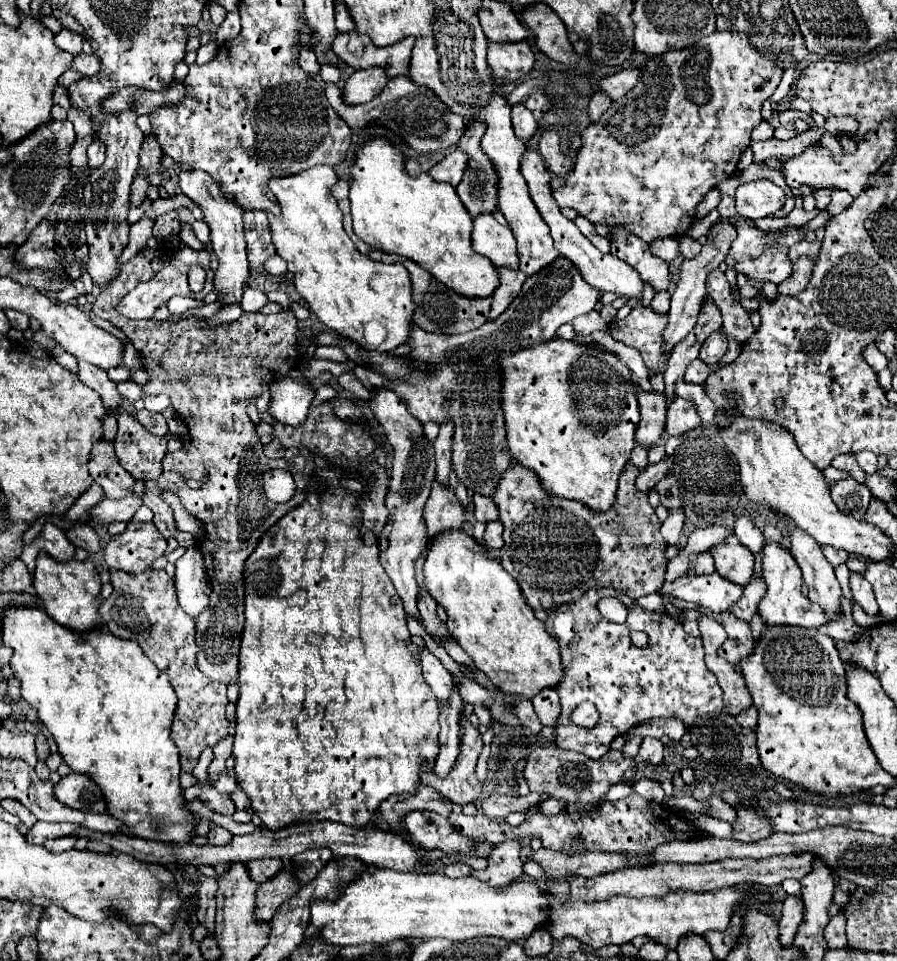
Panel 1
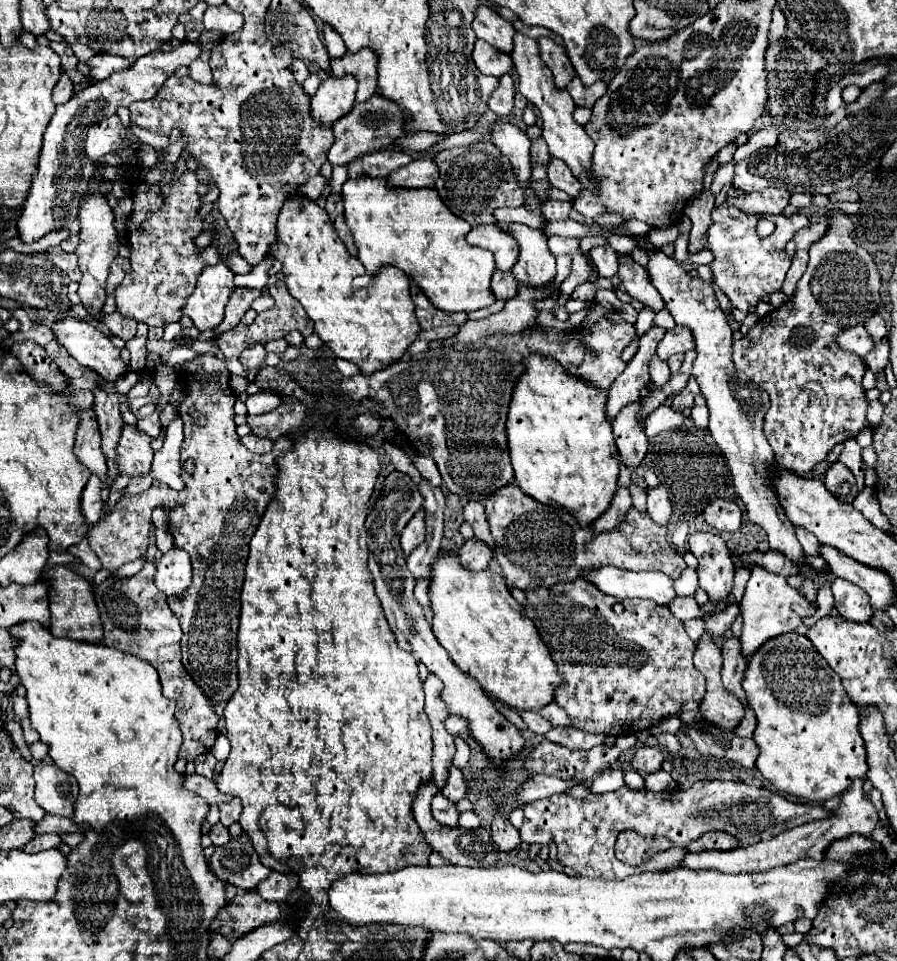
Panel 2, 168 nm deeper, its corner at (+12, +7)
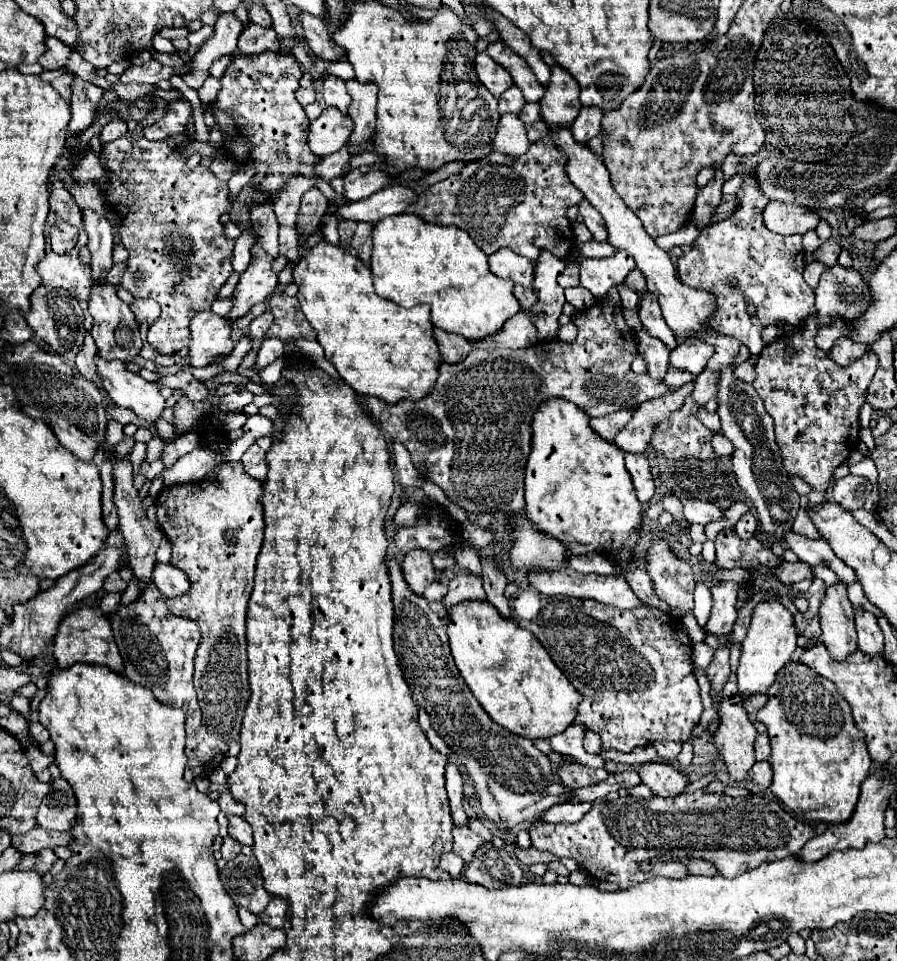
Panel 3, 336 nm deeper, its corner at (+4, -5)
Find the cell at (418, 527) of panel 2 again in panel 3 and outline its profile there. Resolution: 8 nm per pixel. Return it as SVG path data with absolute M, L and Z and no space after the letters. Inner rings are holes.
M411 551L409 555L405 555L401 567L407 583L417 595L421 595L425 587L435 581L435 567L431 555L425 555L425 551Z

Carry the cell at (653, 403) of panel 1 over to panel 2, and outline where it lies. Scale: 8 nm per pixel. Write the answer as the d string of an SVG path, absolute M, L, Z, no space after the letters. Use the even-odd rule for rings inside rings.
M639 401L633 403L633 407L625 407L625 411L621 411L621 415L617 415L613 423L615 445L619 449L621 463L629 471L635 471L641 465L649 445L643 427L637 427L637 423L633 423L633 415L637 415L637 407L641 407Z

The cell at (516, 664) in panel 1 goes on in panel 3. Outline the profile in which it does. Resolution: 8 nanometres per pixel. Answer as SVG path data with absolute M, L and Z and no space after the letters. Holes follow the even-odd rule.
M489 601L457 603L449 611L447 635L463 681L495 723L527 739L547 739L573 723L581 701L579 691L553 663L539 639L515 619L501 619Z

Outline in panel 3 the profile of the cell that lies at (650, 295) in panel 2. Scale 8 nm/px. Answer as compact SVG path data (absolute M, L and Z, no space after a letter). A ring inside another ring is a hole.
M643 293L643 299L639 301L639 319L647 329L647 333L661 339L667 345L667 349L673 349L677 345L675 333L665 323L657 297L653 293Z

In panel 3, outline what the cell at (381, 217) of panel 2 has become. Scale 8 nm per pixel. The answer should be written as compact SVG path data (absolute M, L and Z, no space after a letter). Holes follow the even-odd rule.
M391 215L373 225L373 255L371 273L379 297L395 301L403 307L427 303L431 307L431 321L449 333L459 333L469 341L497 333L503 323L519 311L519 301L513 297L513 283L489 271L487 255L473 243L467 231L457 227L437 227L417 219L417 215Z

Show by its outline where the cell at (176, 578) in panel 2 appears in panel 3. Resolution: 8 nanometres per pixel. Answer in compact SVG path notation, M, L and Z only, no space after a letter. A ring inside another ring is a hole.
M155 563L153 581L157 589L169 599L183 595L189 589L189 577L171 563Z

